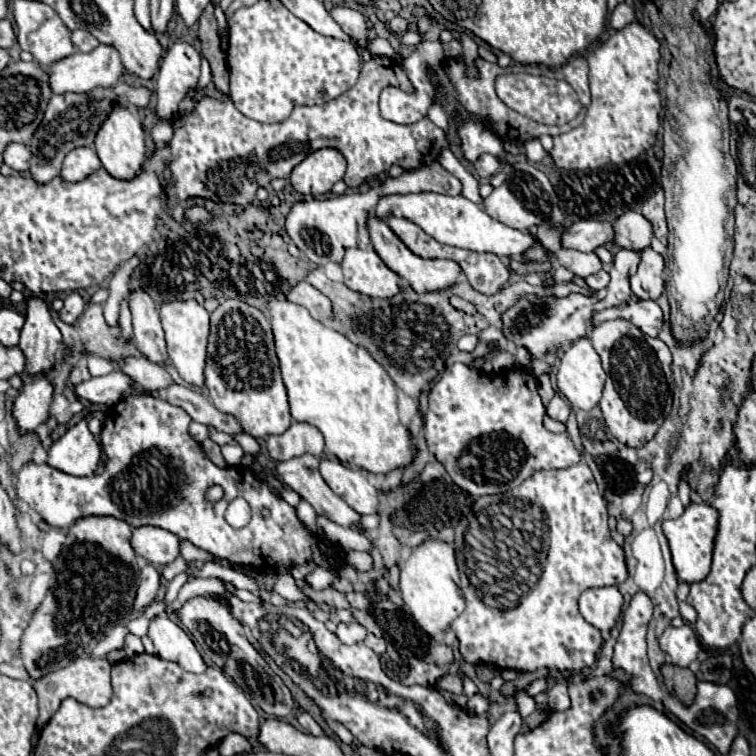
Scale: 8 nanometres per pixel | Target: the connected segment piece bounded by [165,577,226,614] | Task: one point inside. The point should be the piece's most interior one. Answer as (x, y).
(199, 586)

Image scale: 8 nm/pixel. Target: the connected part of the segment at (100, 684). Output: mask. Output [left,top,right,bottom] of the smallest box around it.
[33,657,111,727]

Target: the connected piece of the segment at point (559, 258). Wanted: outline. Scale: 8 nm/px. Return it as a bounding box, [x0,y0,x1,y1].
[553,249,601,277]

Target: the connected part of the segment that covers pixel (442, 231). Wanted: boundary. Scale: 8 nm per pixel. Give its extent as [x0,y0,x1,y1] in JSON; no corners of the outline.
[375,193,537,259]

